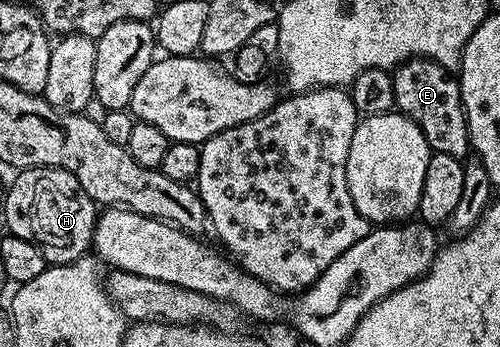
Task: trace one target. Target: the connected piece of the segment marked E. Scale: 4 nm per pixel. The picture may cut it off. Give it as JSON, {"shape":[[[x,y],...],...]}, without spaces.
{"shape":[[[409,58],[395,67],[392,83],[395,109],[416,122],[432,152],[449,154],[461,160],[469,157],[468,125],[460,84],[449,70],[429,58]]]}

